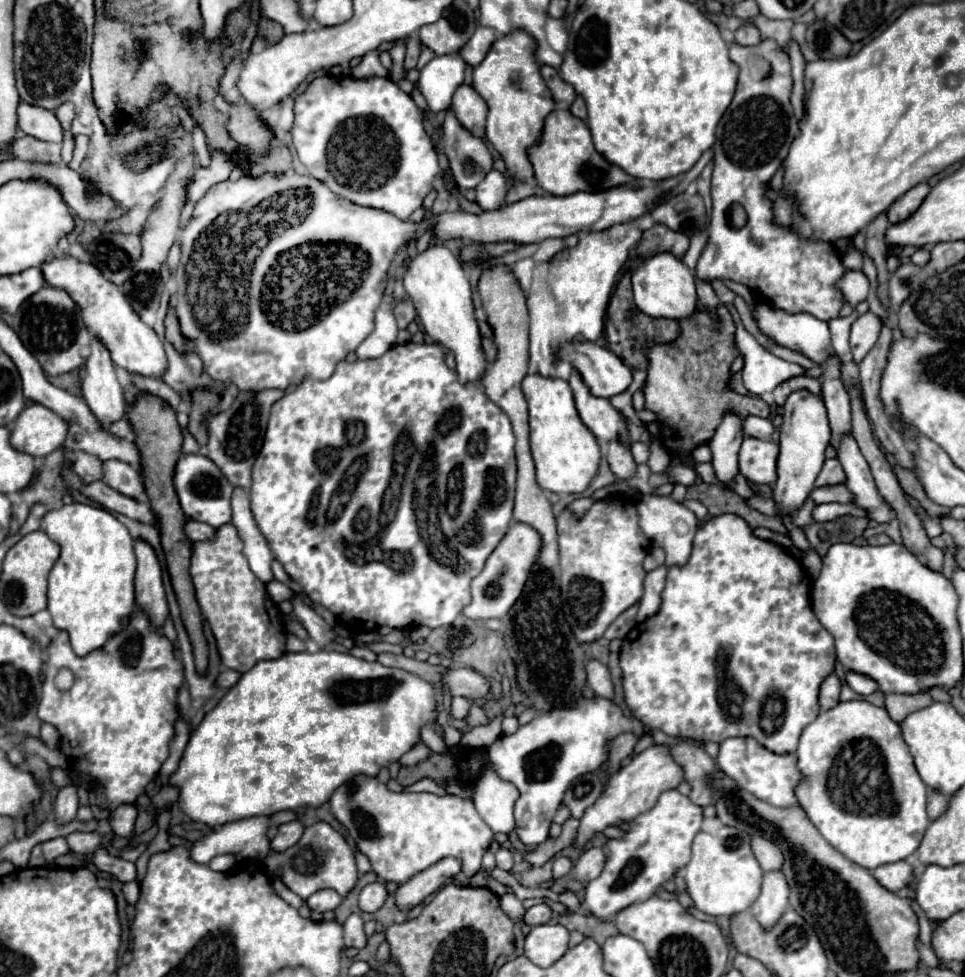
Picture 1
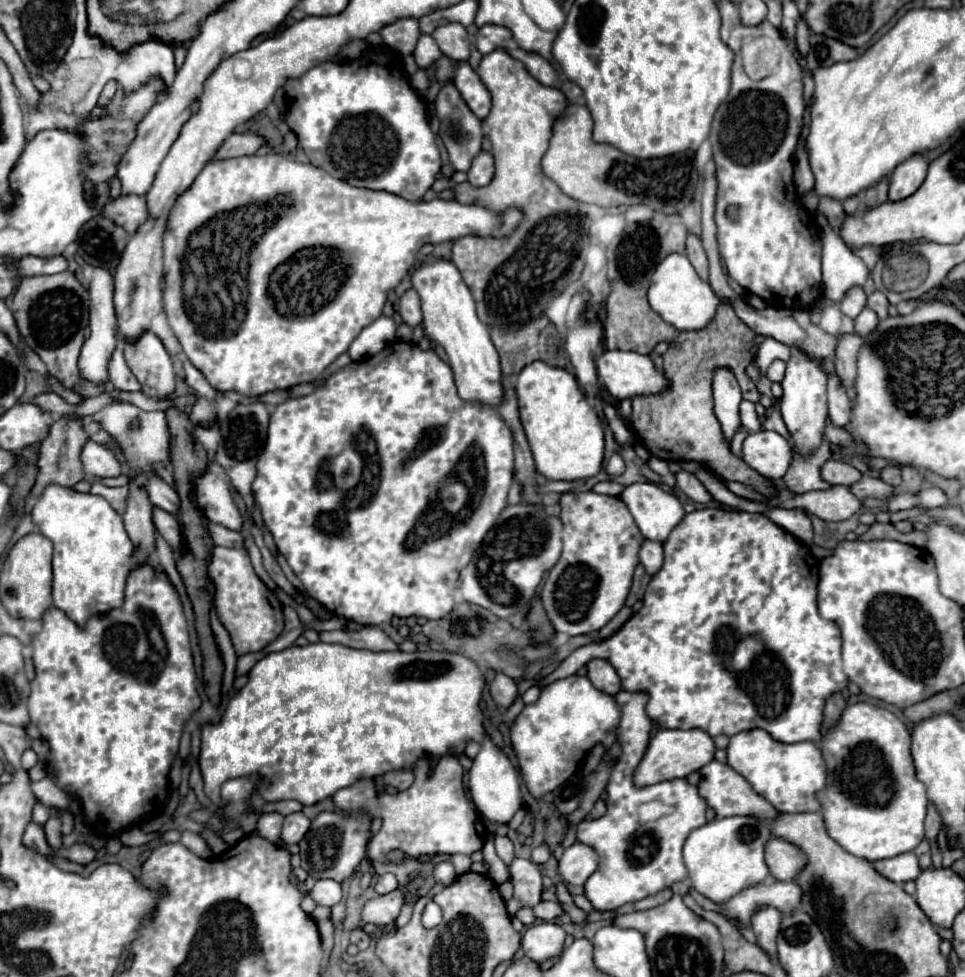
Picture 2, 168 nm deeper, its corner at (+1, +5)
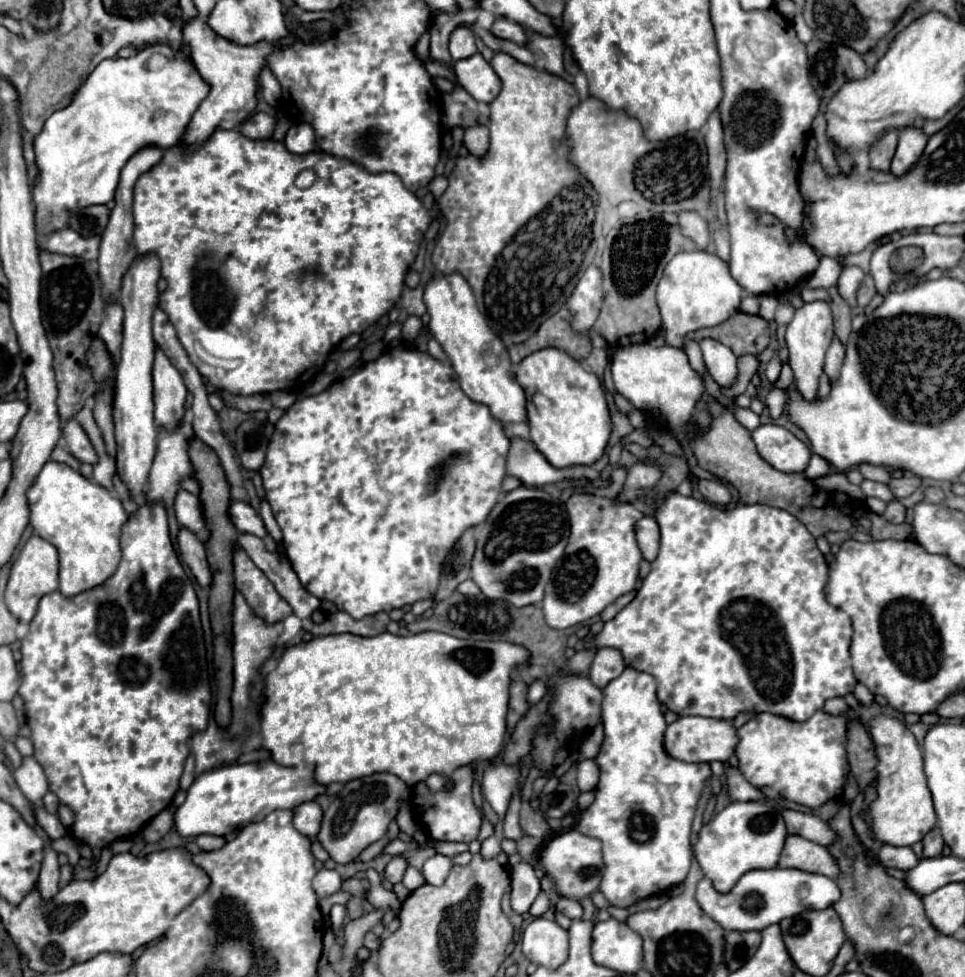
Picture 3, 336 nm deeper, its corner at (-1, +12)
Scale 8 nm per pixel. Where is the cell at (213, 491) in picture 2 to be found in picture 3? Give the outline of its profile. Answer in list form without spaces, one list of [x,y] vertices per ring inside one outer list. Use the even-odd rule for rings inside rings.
[[[231,500],[227,512],[229,512],[229,518],[231,518],[233,526],[235,526],[239,532],[249,532],[249,534],[255,534],[255,536],[259,536],[259,538],[263,538],[263,536],[267,534],[261,518],[257,516],[257,512],[255,512],[249,504]]]

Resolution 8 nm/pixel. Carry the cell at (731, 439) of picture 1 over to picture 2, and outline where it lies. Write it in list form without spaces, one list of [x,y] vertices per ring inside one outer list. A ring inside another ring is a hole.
[[[717,367],[713,371],[713,399],[715,399],[715,415],[723,427],[725,437],[731,441],[735,431],[741,427],[739,419],[739,403],[741,389],[731,369]]]

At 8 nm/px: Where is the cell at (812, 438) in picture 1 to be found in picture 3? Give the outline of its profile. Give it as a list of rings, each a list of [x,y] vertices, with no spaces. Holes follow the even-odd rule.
[[[811,302],[811,304],[803,304],[801,308],[795,310],[793,320],[787,326],[787,348],[789,348],[789,364],[793,370],[793,384],[797,388],[797,392],[813,402],[817,400],[817,388],[819,388],[819,376],[823,374],[823,366],[825,366],[825,352],[833,340],[833,316],[831,316],[831,308],[827,302]]]

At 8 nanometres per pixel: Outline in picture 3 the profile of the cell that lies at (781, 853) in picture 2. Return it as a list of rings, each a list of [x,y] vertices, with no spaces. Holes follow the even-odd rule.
[[[797,834],[787,836],[781,858],[779,858],[779,866],[823,874],[829,878],[837,878],[837,872],[839,872],[833,856],[825,846]]]

